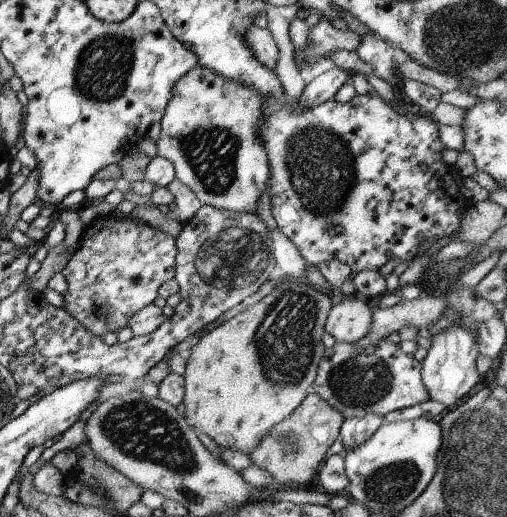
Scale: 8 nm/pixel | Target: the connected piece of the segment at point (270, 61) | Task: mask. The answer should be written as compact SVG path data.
M250 25L241 39L249 46L253 57L268 70L274 72L277 61L277 46L268 29L261 29Z

